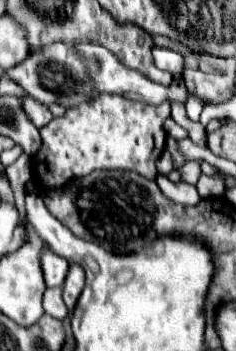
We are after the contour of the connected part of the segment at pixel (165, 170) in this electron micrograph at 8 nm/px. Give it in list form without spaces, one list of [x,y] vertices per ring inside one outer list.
[[[164,151],[156,163],[157,170],[160,174],[168,175],[173,169],[173,161],[168,151]]]

